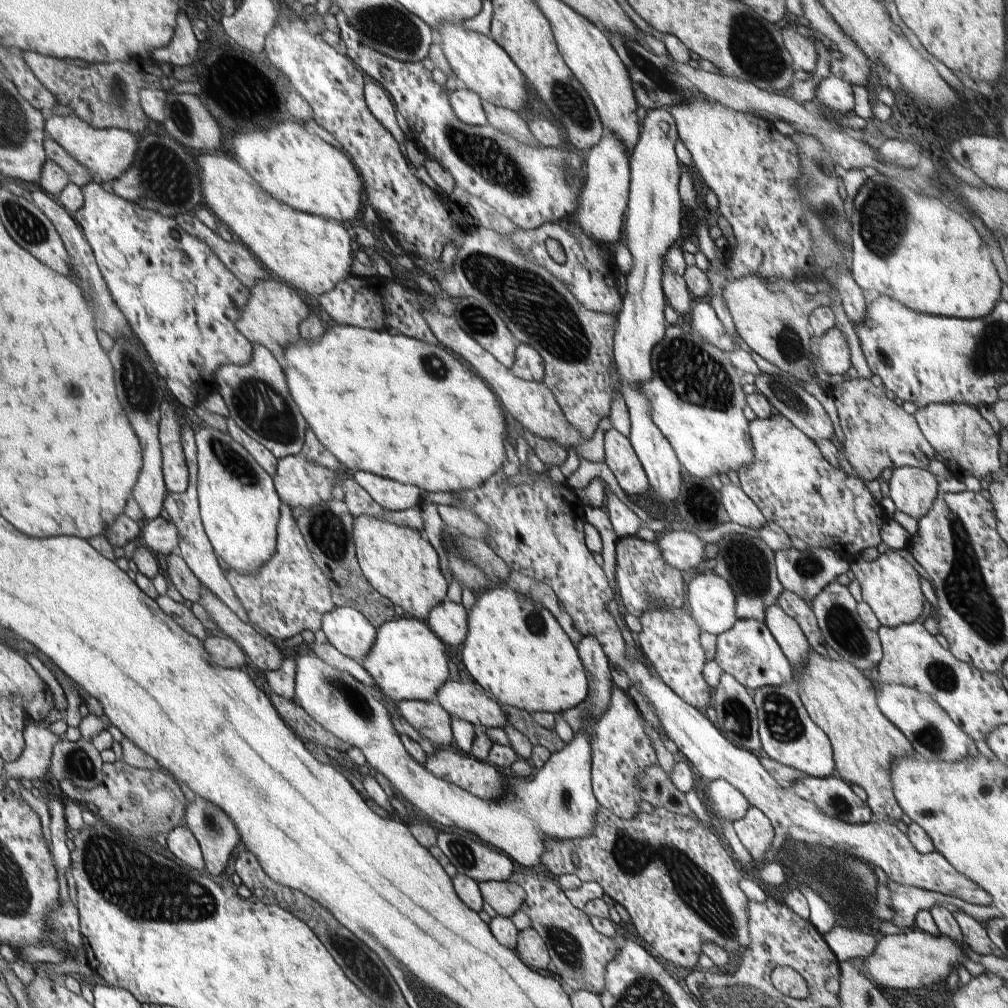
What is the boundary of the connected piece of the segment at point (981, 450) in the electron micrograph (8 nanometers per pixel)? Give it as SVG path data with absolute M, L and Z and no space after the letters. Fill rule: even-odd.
M930 403L920 407L914 415L920 430L954 475L960 478L972 475L977 479L991 479L1002 473L998 457L1001 452L1000 434L992 429L975 406L964 403Z

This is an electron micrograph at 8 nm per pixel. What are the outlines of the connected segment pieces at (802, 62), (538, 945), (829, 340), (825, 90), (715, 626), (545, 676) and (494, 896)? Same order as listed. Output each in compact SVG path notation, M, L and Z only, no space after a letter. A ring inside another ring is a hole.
M795 23L790 28L784 28L784 43L788 52L792 56L797 69L813 73L817 67L819 53L817 44L809 38L800 36L795 30Z
M528 927L519 931L515 950L524 964L530 968L536 968L536 970L551 968L551 955L548 952L547 943L535 928Z
M836 326L822 335L818 354L818 363L828 374L851 375L850 348L844 334Z
M832 74L819 80L815 88L815 99L830 111L840 112L846 116L853 114L852 85Z
M697 572L697 576L688 582L688 607L686 608L690 608L691 615L695 617L695 621L702 630L713 635L730 630L740 619L736 607L738 607L738 597L735 595L735 589L718 573Z
M494 585L476 593L476 603L468 615L469 629L463 642L462 660L474 682L499 703L526 712L552 712L561 715L578 707L590 694L590 680L574 644L555 616L541 603L522 593L508 592Z
M486 881L478 884L483 900L488 902L498 915L511 918L527 899L527 892L516 882Z

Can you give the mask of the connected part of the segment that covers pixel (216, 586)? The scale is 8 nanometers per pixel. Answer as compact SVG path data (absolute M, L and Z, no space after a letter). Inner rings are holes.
M182 425L181 428L183 428L183 451L186 453L187 465L190 469L190 486L183 493L167 493L166 502L164 503L164 508L166 508L171 520L175 522L179 530L178 554L187 562L191 571L206 589L210 589L225 605L228 605L228 608L235 612L240 617L240 620L249 623L244 604L236 596L226 577L226 572L220 567L217 553L212 548L210 538L203 527L202 513L199 511L199 493L197 492L198 445L194 444L192 430L188 427L182 427Z

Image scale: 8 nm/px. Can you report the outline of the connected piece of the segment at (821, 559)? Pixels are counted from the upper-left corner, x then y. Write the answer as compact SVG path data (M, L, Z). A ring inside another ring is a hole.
M794 547L785 551L775 551L777 577L786 590L795 592L805 600L812 602L830 583L834 583L840 574L848 572L849 561L843 559L832 549L810 547L810 550L800 551Z

